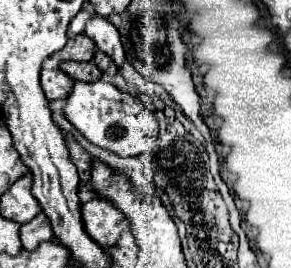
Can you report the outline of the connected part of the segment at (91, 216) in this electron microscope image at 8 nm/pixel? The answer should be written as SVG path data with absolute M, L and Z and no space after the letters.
M92 199L82 205L84 229L102 249L118 243L124 229L124 213L106 199Z

